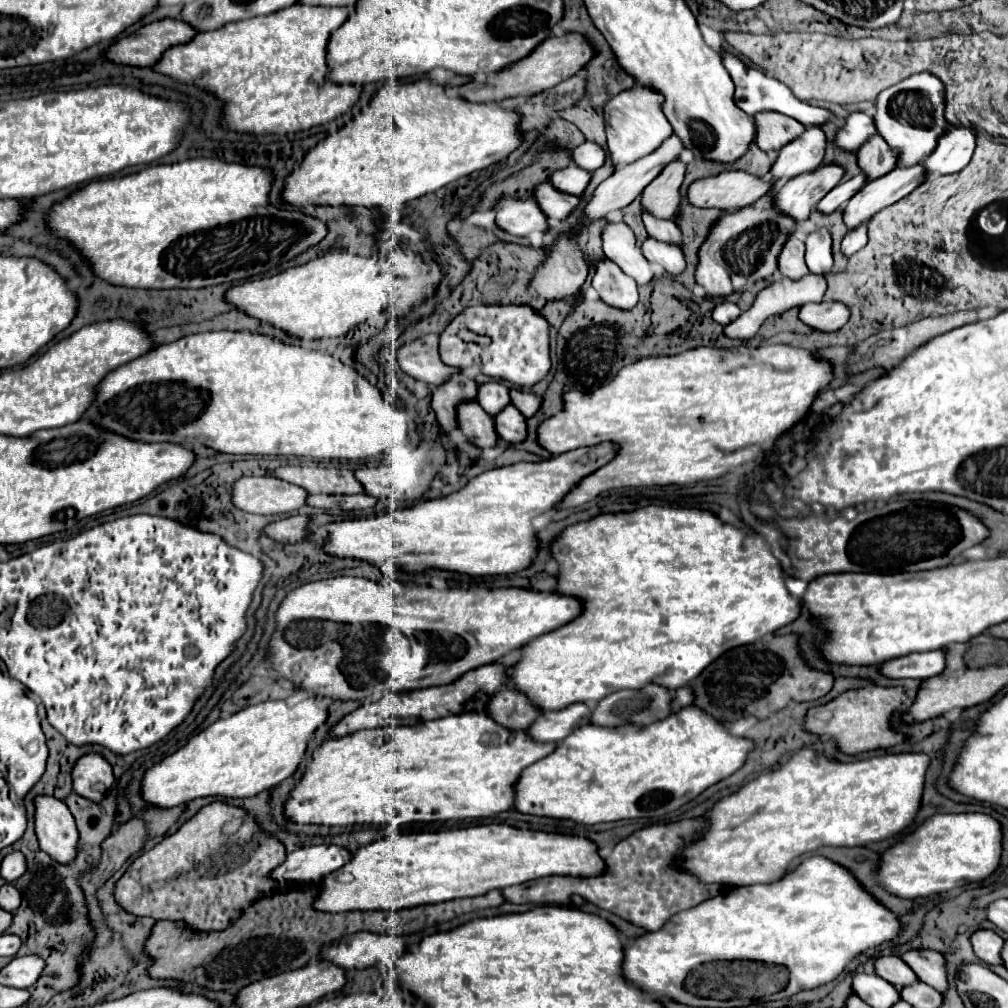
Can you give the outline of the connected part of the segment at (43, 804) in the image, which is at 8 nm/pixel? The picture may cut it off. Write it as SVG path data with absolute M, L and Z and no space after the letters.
M39 796L35 806L35 832L41 850L59 864L71 864L77 854L79 830L67 804L53 796Z

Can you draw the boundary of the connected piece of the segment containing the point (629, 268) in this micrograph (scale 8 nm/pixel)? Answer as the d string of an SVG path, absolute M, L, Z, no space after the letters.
M613 222L603 230L603 252L639 286L649 284L653 280L651 264L643 256L641 248L637 248L635 236L627 224Z

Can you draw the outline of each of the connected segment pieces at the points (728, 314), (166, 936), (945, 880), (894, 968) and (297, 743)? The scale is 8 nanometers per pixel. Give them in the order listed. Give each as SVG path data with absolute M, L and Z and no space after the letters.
M721 302L721 304L717 304L715 310L713 310L713 320L715 320L717 324L721 324L721 326L727 326L727 324L733 322L739 314L741 314L741 310L739 310L737 304L733 304L733 302Z
M311 886L307 890L267 896L223 932L195 932L183 922L163 920L155 924L151 938L145 944L147 954L155 960L149 974L151 978L177 978L183 982L197 982L213 990L237 992L261 978L297 970L319 960L323 946L339 942L345 934L355 934L359 930L391 930L383 910L353 910L335 914L321 912L313 908L317 894L319 888Z
M937 814L883 852L879 882L901 898L925 898L981 882L1001 864L1001 840L1001 822L989 814Z
M883 956L877 960L875 968L877 968L877 976L885 978L887 982L891 982L897 988L911 986L911 984L919 982L919 976L899 956Z
M309 694L305 700L297 702L295 706L289 706L285 700L267 700L255 706L247 706L231 714L229 718L219 718L207 730L193 736L181 750L163 758L159 764L155 764L153 768L145 772L145 778L141 784L143 798L155 806L171 808L171 806L187 804L203 796L247 798L281 784L299 768L307 752L307 746L313 740L315 730L323 726L325 720L329 718L329 710L321 708L319 702L321 702L321 696L313 696L313 694Z

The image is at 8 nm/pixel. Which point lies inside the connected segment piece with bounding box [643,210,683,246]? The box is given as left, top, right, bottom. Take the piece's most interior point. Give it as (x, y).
(665, 230)

